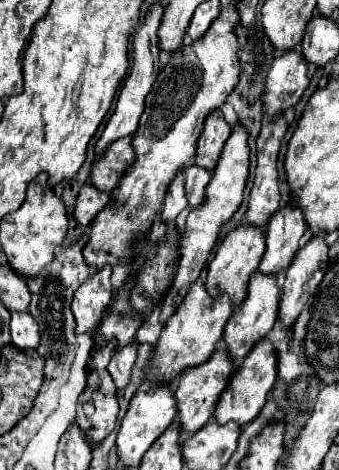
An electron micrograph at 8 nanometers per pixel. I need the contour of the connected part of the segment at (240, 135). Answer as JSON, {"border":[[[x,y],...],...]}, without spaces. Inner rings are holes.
{"border":[[[236,122],[232,126],[232,136],[228,138],[224,150],[222,150],[222,156],[218,160],[218,166],[212,174],[212,180],[206,188],[206,202],[200,206],[200,208],[194,208],[190,210],[188,218],[186,218],[186,230],[184,230],[184,236],[182,236],[182,248],[180,248],[180,264],[178,264],[178,272],[176,272],[176,280],[170,288],[170,292],[164,296],[164,302],[162,302],[162,312],[160,312],[160,320],[166,322],[178,308],[178,304],[182,302],[182,298],[188,294],[192,282],[198,280],[202,268],[206,266],[208,258],[210,258],[210,252],[220,236],[220,228],[222,224],[226,224],[232,214],[240,208],[242,204],[242,192],[244,192],[244,186],[246,186],[246,180],[248,180],[248,164],[250,164],[250,148],[248,148],[248,130]]]}

